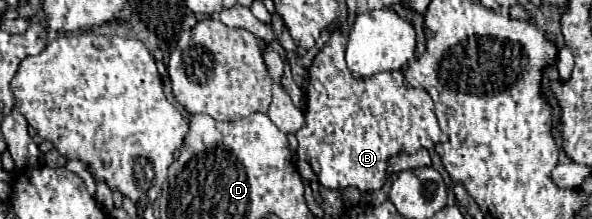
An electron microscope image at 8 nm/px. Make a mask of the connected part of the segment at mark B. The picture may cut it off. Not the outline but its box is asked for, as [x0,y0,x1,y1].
[296,31,448,191]

